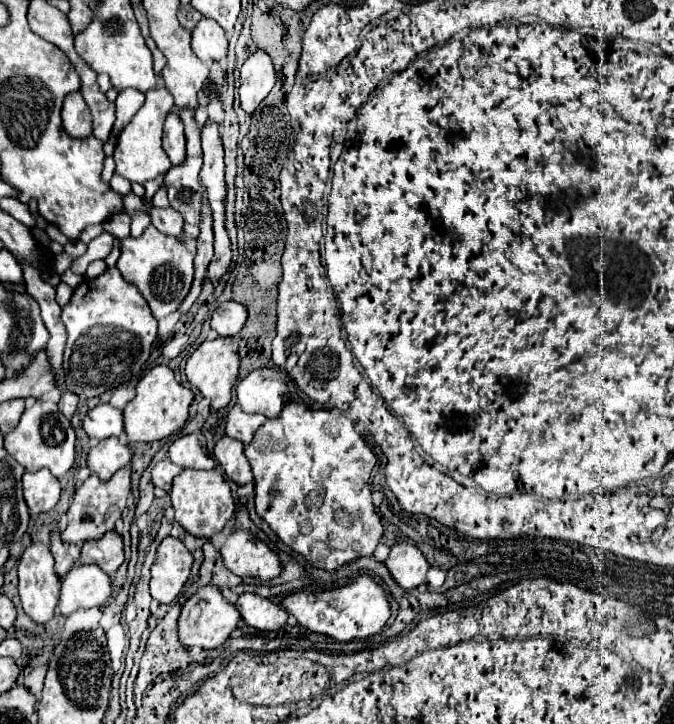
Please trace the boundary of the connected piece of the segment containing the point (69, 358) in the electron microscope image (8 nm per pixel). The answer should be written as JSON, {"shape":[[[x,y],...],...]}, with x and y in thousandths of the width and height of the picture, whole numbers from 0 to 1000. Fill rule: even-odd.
{"shape":[[[165,369],[153,380],[141,385],[123,385],[123,391],[108,402],[105,416],[93,424],[91,441],[99,452],[99,477],[96,477],[96,493],[93,493],[93,510],[96,510],[96,535],[117,546],[120,551],[147,548],[156,540],[165,540],[168,535],[177,535],[182,529],[191,529],[212,507],[224,488],[224,477],[233,465],[233,441],[224,435],[218,416],[212,407],[188,391],[180,377]],[[129,512],[147,512],[150,523],[126,523]]]}

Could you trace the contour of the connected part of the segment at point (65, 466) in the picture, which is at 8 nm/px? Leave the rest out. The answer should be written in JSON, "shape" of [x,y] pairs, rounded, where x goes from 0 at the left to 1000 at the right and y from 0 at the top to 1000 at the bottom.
{"shape":[[[55,554],[46,565],[37,565],[28,587],[16,598],[7,601],[7,620],[43,653],[52,653],[52,651],[70,645],[70,648],[76,648],[79,659],[93,659],[108,645],[111,595],[105,590],[105,584],[96,579],[96,573],[88,568],[85,557]]]}

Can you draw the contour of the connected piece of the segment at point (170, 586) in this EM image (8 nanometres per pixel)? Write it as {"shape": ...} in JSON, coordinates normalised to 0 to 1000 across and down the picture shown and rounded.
{"shape":[[[245,742],[224,780],[224,825],[242,836],[257,833],[280,800],[286,767],[269,744]]]}

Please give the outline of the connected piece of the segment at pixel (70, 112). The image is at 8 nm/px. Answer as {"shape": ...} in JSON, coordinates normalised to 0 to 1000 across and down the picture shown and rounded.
{"shape":[[[111,126],[93,140],[91,162],[93,162],[99,186],[114,189],[114,192],[126,192],[135,186],[135,156],[117,126]]]}

